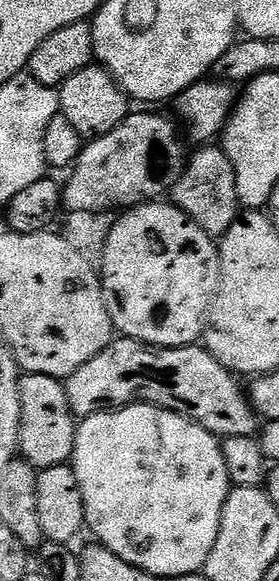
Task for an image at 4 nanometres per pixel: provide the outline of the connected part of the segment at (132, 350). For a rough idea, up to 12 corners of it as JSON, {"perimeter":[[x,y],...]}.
{"perimeter":[[112,339],[66,377],[76,418],[152,404],[255,436],[240,381],[203,346]]}

